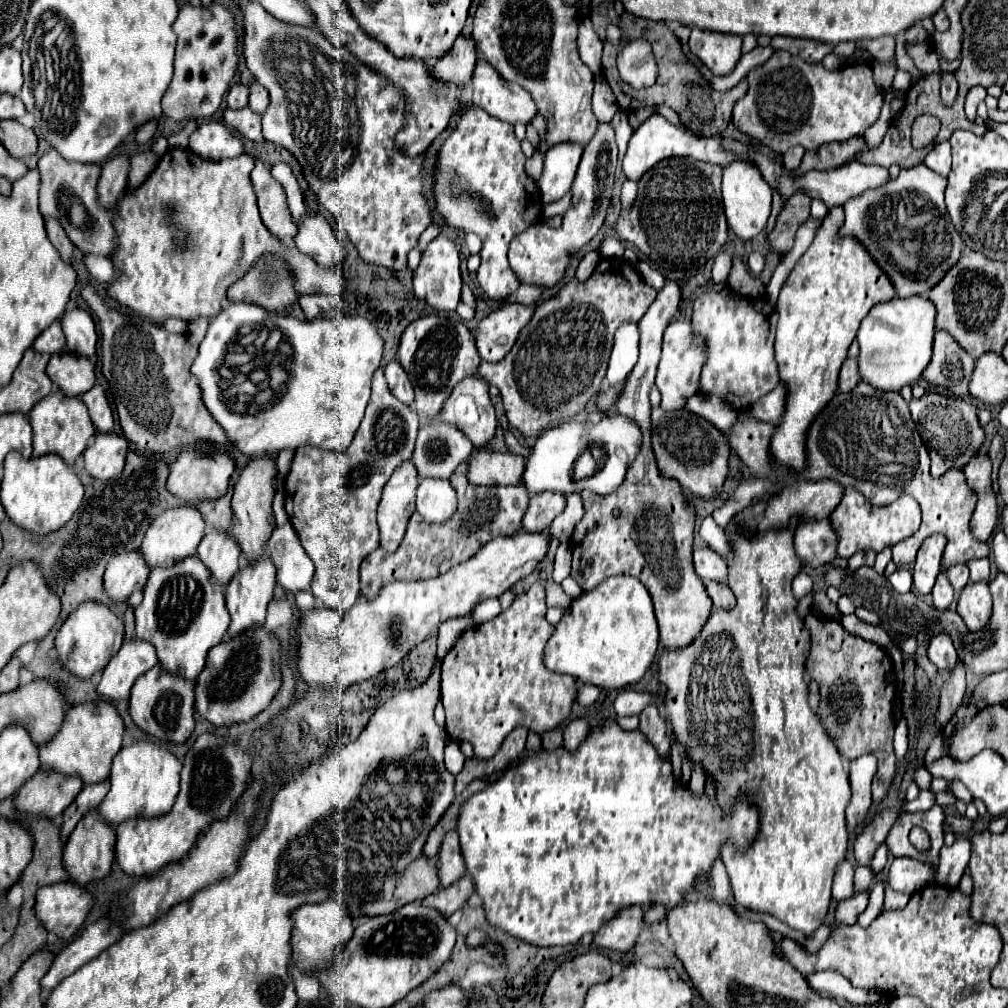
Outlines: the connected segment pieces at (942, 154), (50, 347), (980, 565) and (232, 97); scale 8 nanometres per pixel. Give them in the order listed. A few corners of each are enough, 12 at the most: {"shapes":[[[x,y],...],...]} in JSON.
{"shapes":[[[937,143],[925,157],[925,165],[947,177],[951,171],[949,143]],[[59,321],[35,339],[33,349],[49,355],[63,351],[65,335]],[[989,559],[969,561],[971,581],[989,581]],[[233,85],[227,93],[229,109],[249,103],[249,85]]]}

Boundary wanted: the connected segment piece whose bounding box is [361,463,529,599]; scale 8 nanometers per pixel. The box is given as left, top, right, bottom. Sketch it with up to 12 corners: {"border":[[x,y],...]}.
{"border":[[449,477],[445,523],[413,513],[397,551],[361,563],[361,595],[431,579],[521,529],[529,495]]}

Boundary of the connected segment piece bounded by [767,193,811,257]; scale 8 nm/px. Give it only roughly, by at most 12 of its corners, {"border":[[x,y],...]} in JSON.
{"border":[[799,193],[783,205],[767,243],[783,257],[809,219],[811,199]]}

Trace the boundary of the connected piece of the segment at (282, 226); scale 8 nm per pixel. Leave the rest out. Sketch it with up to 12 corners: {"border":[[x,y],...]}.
{"border":[[255,161],[251,183],[263,225],[293,243],[293,223],[283,187]]}

